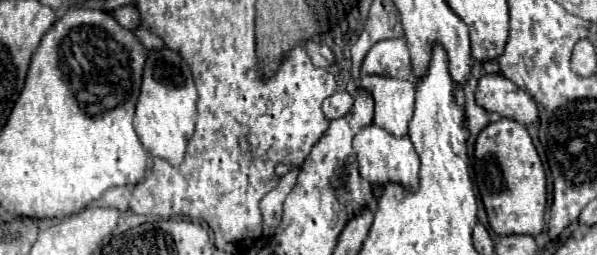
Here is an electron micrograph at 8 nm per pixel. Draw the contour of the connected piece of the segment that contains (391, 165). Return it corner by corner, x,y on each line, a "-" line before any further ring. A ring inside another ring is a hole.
372,124
362,128
356,136
354,136
354,152
358,156
358,168
360,168
360,176
364,180
368,180
370,184
376,186
384,186
384,184
400,184
406,190
416,190
418,188
418,168
420,168
420,158
410,142
408,136
404,138
396,138
392,134
388,134
384,128

